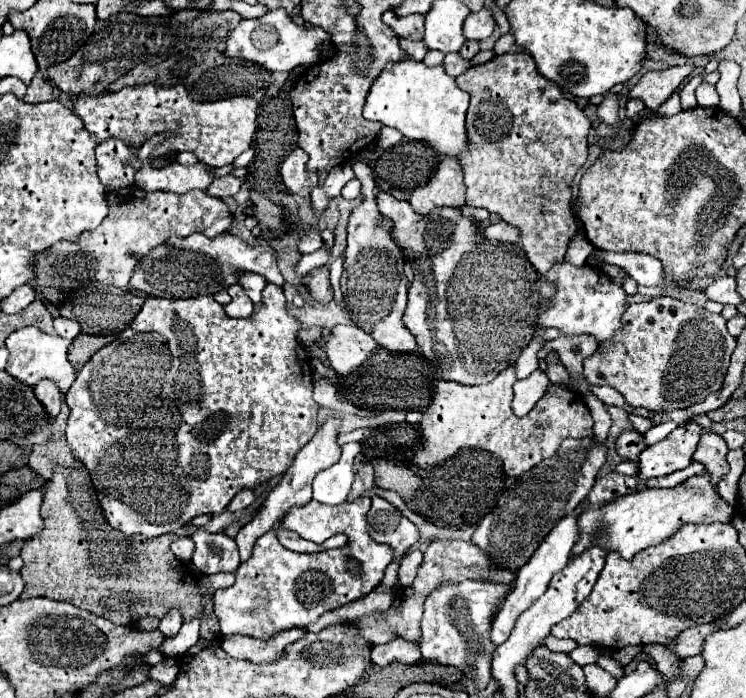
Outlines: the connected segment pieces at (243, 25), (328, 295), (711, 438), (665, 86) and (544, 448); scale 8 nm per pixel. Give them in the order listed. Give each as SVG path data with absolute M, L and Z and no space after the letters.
M276 8L274 12L266 12L258 20L242 20L236 30L230 34L226 42L224 54L230 58L244 58L254 64L268 68L270 72L290 72L296 66L314 66L318 62L318 46L330 40L330 36L320 28L298 26L284 8Z
M328 268L326 272L310 272L306 278L304 278L304 284L308 286L310 294L318 300L318 302L330 302L334 292L332 292L332 284L330 284L330 278L328 278Z
M704 430L698 450L694 452L694 460L702 462L706 466L706 472L710 474L712 484L716 484L728 472L726 454L728 454L728 446L726 446L724 438L714 432Z
M674 66L668 70L650 70L646 72L628 92L628 98L638 98L648 110L656 110L670 94L680 86L680 82L692 74L694 66Z
M514 366L500 372L492 382L480 386L464 386L452 380L434 382L434 400L422 412L422 436L424 448L416 448L412 462L418 468L430 468L438 462L452 458L460 448L480 448L496 454L502 460L508 476L520 476L544 458L556 454L562 440L566 438L592 438L592 416L590 410L568 386L548 384L546 394L538 404L524 416L518 418L512 412L512 386L516 382Z

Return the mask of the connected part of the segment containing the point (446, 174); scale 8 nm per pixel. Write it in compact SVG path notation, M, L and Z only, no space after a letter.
M442 158L428 184L416 188L410 206L418 214L430 214L438 206L464 206L464 174L456 158Z

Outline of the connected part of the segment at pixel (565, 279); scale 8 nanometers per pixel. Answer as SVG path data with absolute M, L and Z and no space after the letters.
M562 262L554 266L546 276L538 276L538 290L540 290L540 304L544 304L548 298L552 298L552 306L538 310L538 324L540 326L556 326L562 330L562 334L592 334L598 338L598 342L612 338L614 332L622 326L620 314L624 310L626 292L612 282L602 270L594 270L592 266L570 266L568 262Z

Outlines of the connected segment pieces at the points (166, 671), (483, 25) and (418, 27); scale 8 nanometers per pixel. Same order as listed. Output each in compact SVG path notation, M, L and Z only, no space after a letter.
M162 660L160 664L156 664L150 670L150 678L158 680L158 682L174 682L178 672L180 672L178 660Z
M482 8L480 12L470 12L466 16L466 20L464 20L464 36L466 36L466 40L480 42L480 40L486 40L486 38L492 36L494 26L496 26L496 22L494 22L490 10Z
M388 10L388 12L384 12L382 20L384 20L384 24L388 24L400 38L422 40L422 36L424 36L424 16L422 16L422 14L398 16L394 10Z

